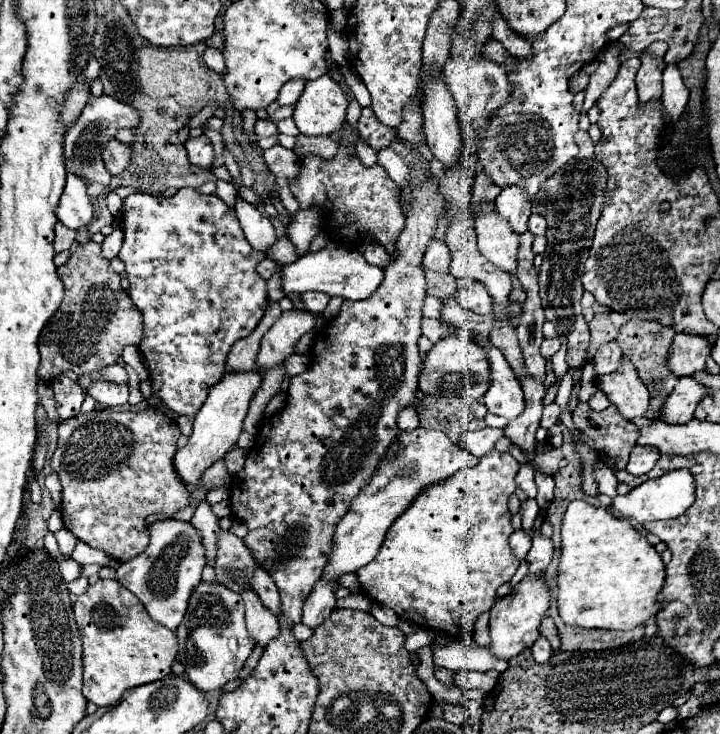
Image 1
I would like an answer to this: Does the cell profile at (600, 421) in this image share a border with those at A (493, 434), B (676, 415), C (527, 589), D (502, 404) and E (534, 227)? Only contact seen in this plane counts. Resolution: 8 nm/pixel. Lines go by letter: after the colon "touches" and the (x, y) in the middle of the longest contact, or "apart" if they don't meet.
A: apart
B: apart
C: apart
D: apart
E: apart

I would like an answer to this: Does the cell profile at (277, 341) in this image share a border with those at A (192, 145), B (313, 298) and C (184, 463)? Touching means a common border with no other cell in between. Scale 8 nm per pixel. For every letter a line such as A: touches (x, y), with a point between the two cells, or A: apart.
A: apart
B: touches (311, 311)
C: touches (260, 370)

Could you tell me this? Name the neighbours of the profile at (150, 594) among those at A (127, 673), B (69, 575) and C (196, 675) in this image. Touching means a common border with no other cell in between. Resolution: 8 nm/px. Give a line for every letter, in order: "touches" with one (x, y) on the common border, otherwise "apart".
A: touches (144, 606)
B: apart
C: touches (187, 605)

